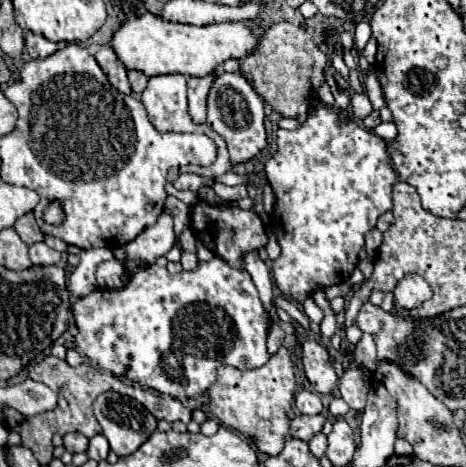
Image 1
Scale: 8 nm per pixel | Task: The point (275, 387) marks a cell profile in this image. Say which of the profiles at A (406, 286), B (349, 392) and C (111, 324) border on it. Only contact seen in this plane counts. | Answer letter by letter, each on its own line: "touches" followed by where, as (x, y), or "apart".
A: apart
B: apart
C: touches (235, 368)

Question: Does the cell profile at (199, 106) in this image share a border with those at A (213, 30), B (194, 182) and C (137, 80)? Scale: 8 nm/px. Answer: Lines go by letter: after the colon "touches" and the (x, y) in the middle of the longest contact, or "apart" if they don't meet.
A: touches (202, 76)
B: apart
C: apart

